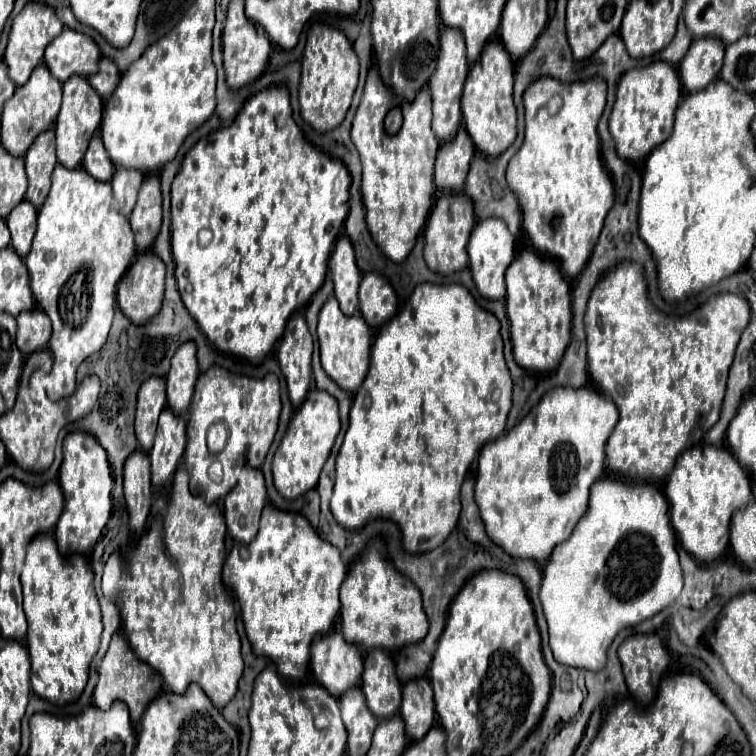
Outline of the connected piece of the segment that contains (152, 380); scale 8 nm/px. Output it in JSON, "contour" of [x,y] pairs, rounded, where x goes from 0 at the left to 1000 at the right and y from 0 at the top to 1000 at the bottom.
{"contour":[[[196,499],[196,504],[190,504],[190,509],[183,517],[180,541],[180,578],[190,597],[201,594],[206,557],[217,538],[217,499]]]}

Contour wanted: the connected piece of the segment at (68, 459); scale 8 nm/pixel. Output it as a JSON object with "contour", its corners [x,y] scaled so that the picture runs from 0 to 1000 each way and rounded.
{"contour":[[[90,573],[85,581],[85,610],[77,626],[77,639],[85,649],[85,673],[82,681],[77,687],[77,694],[71,700],[71,710],[77,718],[77,726],[82,734],[111,734],[116,731],[127,716],[135,710],[135,702],[143,692],[143,684],[148,679],[148,647],[151,647],[151,636],[148,636],[148,620],[143,615],[143,599],[138,599],[138,591],[132,589],[132,583],[127,583],[127,578],[122,578],[119,573]]]}

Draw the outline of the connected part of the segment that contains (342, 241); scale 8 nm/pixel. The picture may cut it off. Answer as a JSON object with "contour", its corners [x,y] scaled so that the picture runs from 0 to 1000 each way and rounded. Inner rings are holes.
{"contour":[[[450,313],[442,324],[439,340],[434,345],[434,358],[439,361],[442,372],[442,390],[450,398],[450,406],[458,417],[471,414],[474,409],[474,374],[476,374],[476,356],[471,356],[468,345],[468,327],[460,313]]]}

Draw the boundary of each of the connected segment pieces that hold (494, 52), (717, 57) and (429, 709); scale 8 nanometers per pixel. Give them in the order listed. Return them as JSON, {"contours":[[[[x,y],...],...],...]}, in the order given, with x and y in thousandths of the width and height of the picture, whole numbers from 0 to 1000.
{"contours":[[[[646,54],[638,65],[630,86],[619,94],[614,123],[611,123],[611,155],[619,179],[624,181],[630,197],[646,208],[667,202],[683,184],[683,144],[677,136],[677,110],[680,110],[680,81],[667,70],[661,54]]],[[[947,49],[918,52],[897,89],[905,120],[918,123],[931,118],[939,107],[944,107],[955,91],[955,78],[958,78],[958,57],[952,52]]],[[[563,896],[556,901],[537,901],[532,911],[529,946],[537,956],[537,970],[545,980],[561,975],[574,956],[574,919]]]]}

